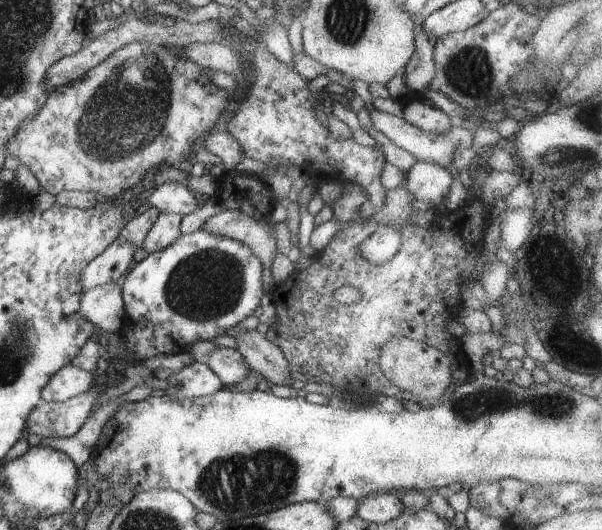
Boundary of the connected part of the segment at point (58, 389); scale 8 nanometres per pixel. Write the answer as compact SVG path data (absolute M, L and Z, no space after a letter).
M68 364L61 367L41 391L42 402L63 402L87 392L94 385L93 374Z

